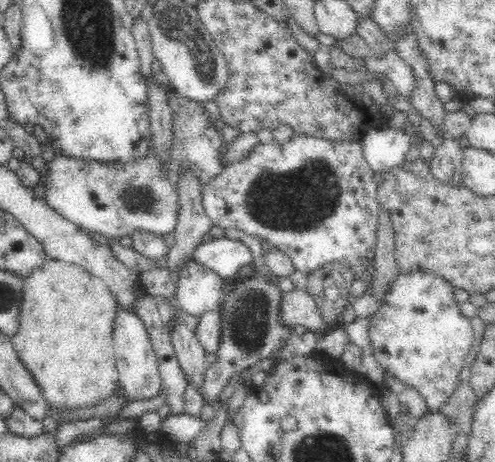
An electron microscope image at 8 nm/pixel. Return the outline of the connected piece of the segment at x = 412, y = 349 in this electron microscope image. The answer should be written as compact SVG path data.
M397 268L396 271L398 274L384 290L382 300L377 300L380 304L378 310L367 318L372 354L385 373L414 388L426 400L429 411L438 411L444 403L448 403L450 396L461 384L458 376L460 370L466 366L464 361L468 359L474 342L472 325L468 318L462 316L460 303L454 301L456 288L449 280L425 269L401 272Z

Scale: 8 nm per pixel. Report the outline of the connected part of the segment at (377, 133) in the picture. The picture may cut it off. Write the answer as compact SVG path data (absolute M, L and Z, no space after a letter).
M386 123L367 129L360 137L363 153L377 177L405 161L412 144L412 135L405 130L390 128Z

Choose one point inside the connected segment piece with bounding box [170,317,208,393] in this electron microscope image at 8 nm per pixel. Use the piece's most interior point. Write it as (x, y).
(190, 353)

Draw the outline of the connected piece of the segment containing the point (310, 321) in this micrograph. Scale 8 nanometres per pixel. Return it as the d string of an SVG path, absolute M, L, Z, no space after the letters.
M304 288L293 289L283 294L281 302L282 320L285 324L303 326L315 334L322 333L328 326L312 295Z

